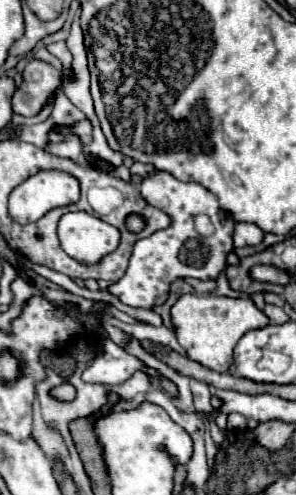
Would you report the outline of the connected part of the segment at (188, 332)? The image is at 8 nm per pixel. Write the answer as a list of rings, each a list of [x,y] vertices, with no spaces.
[[[191,293],[179,297],[179,301],[171,307],[171,323],[175,327],[177,341],[185,349],[189,359],[217,373],[227,373],[229,367],[233,365],[233,349],[237,341],[247,331],[269,325],[269,319],[247,297],[229,299],[229,297],[217,297],[213,293],[207,295]]]

